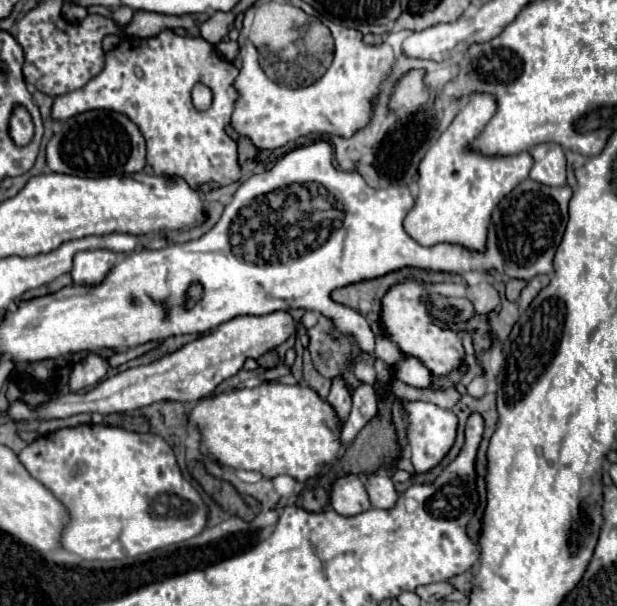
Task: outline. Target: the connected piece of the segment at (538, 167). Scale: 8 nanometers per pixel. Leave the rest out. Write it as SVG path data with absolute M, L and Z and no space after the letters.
M541 143L533 149L533 169L529 173L531 179L545 185L565 185L567 181L567 159L563 147L559 143Z

